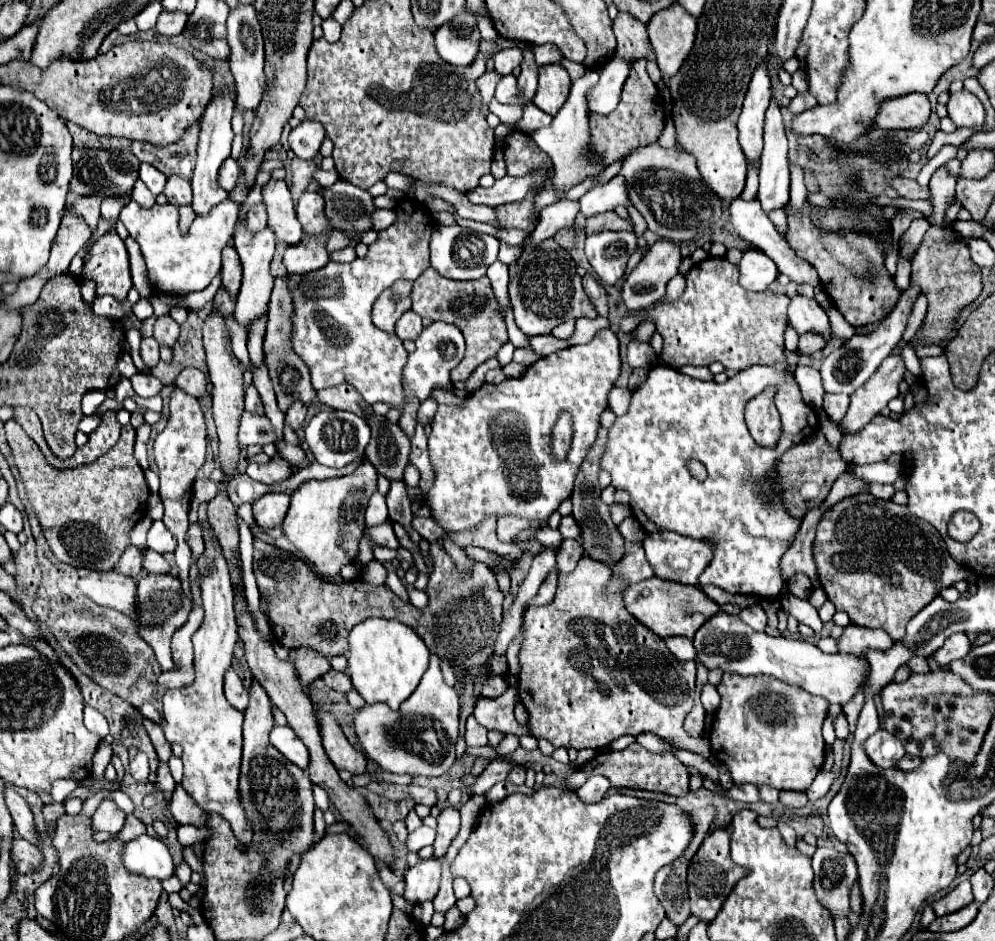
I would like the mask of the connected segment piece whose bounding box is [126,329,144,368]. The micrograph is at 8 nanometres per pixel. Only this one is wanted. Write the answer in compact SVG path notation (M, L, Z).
M130 329L126 331L126 339L131 346L131 357L134 358L134 364L136 364L136 368L144 368L144 364L142 364L142 358L140 358L140 343L141 343L141 335L140 332L136 329Z

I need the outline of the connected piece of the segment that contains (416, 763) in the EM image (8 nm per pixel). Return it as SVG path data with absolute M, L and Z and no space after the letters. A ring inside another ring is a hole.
M430 654L430 668L422 676L414 694L402 702L400 710L394 712L386 704L366 704L354 714L354 730L364 754L384 772L442 776L456 760L454 746L458 740L460 700L456 688L444 684L438 662L440 658Z

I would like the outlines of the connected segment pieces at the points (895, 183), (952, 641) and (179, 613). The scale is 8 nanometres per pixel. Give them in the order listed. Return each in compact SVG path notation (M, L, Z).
M892 178L892 180L888 180L888 186L894 188L894 190L896 190L900 196L904 196L904 198L912 198L912 200L916 200L916 198L928 200L928 198L930 198L930 192L924 190L924 188L920 188L920 186L916 184L916 180Z
M952 634L944 646L940 648L940 652L936 652L934 660L940 668L946 668L952 660L958 660L958 658L964 658L968 654L968 650L972 648L970 640L966 634Z
M146 574L138 580L138 586L136 586L136 612L132 614L132 620L136 620L140 636L144 640L148 640L148 644L152 646L162 672L176 670L176 664L172 660L170 640L172 640L172 634L186 622L190 608L192 608L192 602L182 592L182 586L180 586L178 578L174 578L170 574Z

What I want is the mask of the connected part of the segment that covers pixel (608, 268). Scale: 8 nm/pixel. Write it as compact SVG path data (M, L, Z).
M596 232L586 238L586 258L604 284L620 284L626 262L636 252L634 232Z

